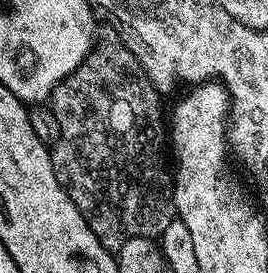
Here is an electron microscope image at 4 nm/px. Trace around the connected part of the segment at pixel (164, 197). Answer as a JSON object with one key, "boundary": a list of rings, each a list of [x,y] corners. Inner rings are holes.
{"boundary":[[[106,25],[103,26],[103,31],[101,28],[97,32],[95,45],[88,53],[86,60],[75,71],[68,73],[68,77],[64,77],[64,81],[60,81],[56,85],[56,89],[48,100],[48,106],[54,111],[57,124],[60,125],[59,140],[50,147],[52,169],[56,169],[56,177],[60,181],[60,185],[68,193],[68,197],[72,197],[72,205],[76,205],[76,209],[80,209],[84,221],[88,221],[88,225],[92,229],[92,233],[96,233],[100,245],[104,245],[104,249],[108,249],[111,253],[117,253],[124,245],[124,241],[128,241],[132,237],[154,239],[162,236],[164,229],[168,229],[168,225],[176,217],[172,171],[168,166],[168,143],[166,140],[168,131],[164,126],[164,119],[162,123],[162,103],[158,99],[161,99],[160,93],[144,73],[140,61],[136,61],[133,53],[122,44],[122,38],[109,25]]]}

